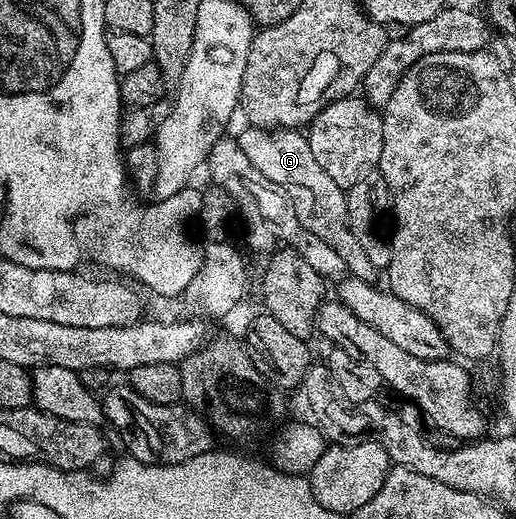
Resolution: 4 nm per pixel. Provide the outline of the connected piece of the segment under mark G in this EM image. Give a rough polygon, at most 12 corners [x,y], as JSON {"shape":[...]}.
{"shape":[[246,126],[236,139],[260,174],[289,194],[302,227],[376,270],[346,219],[346,193],[298,130]]}

